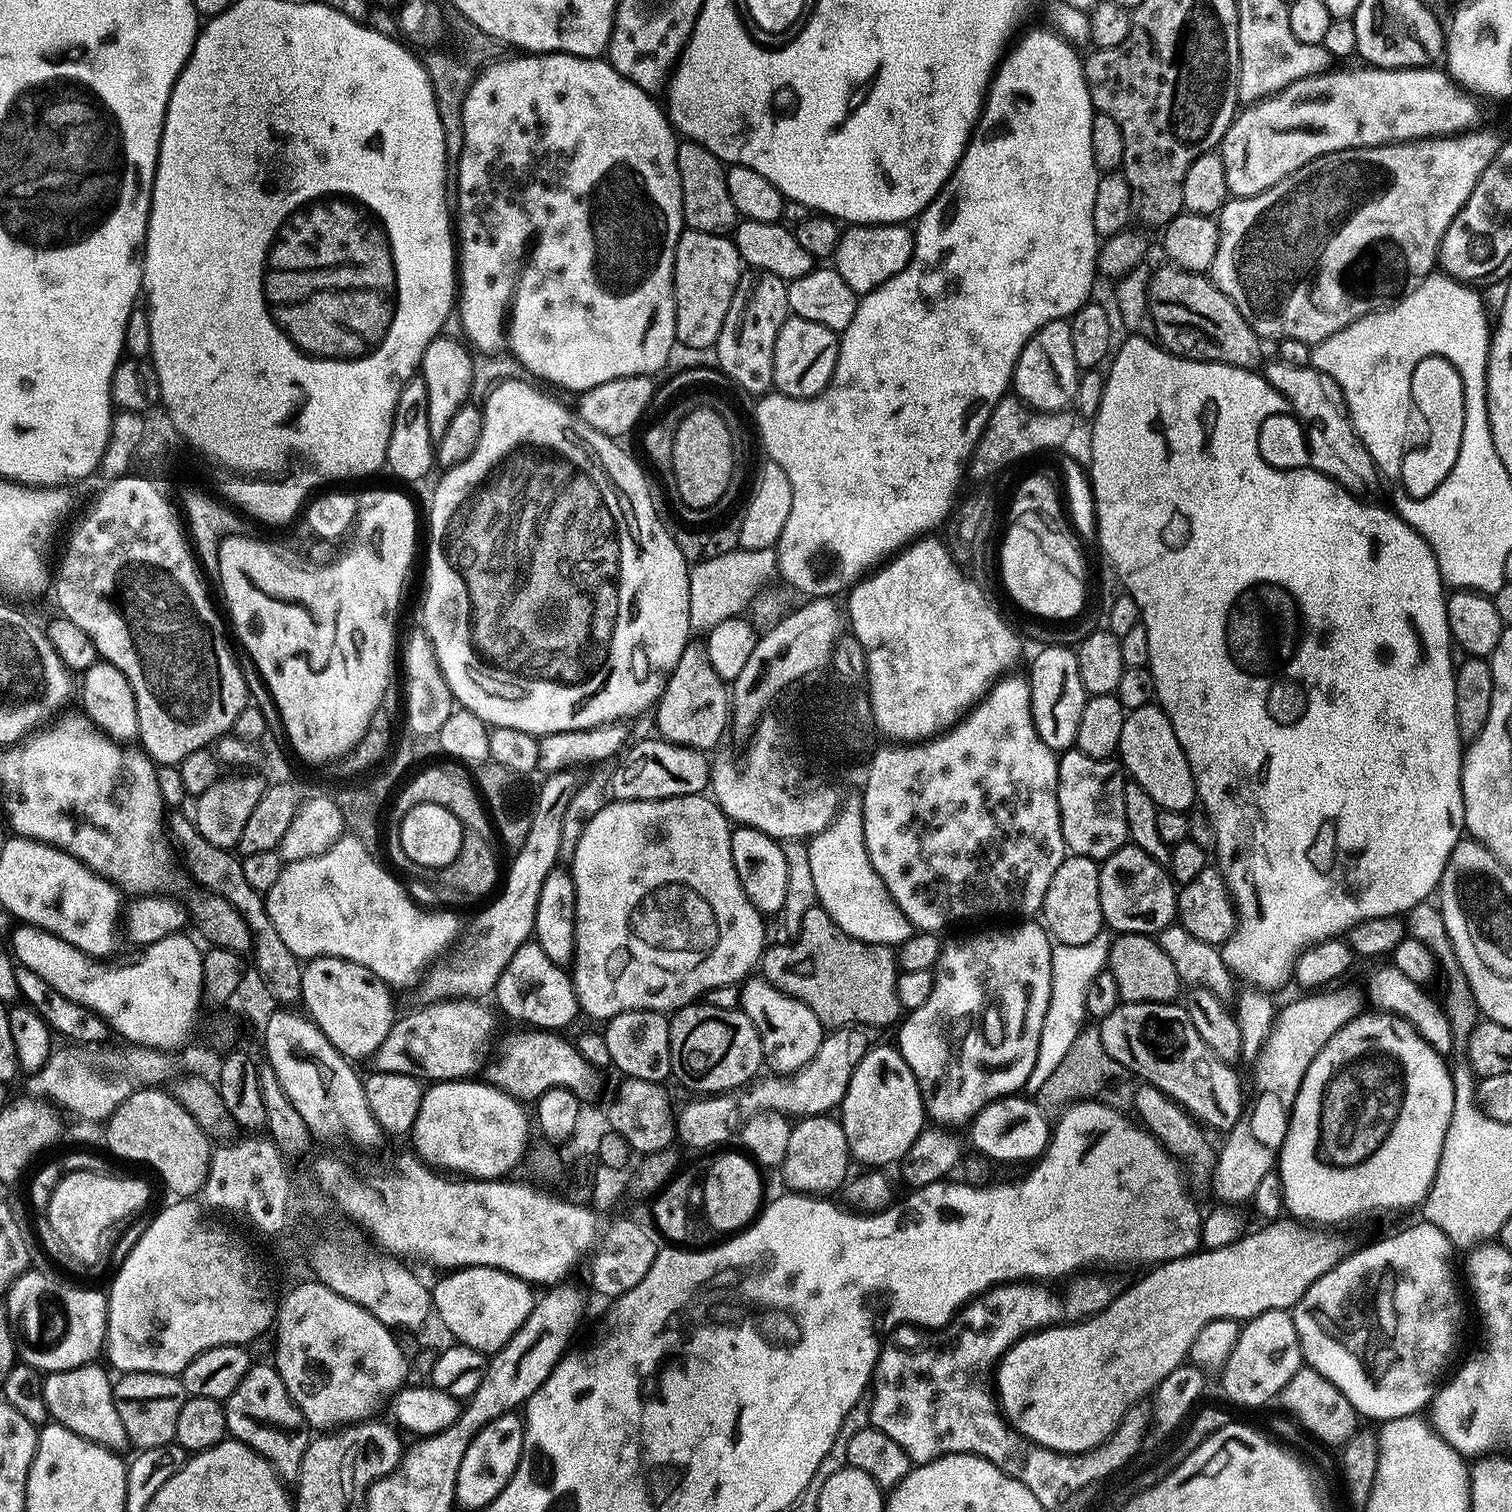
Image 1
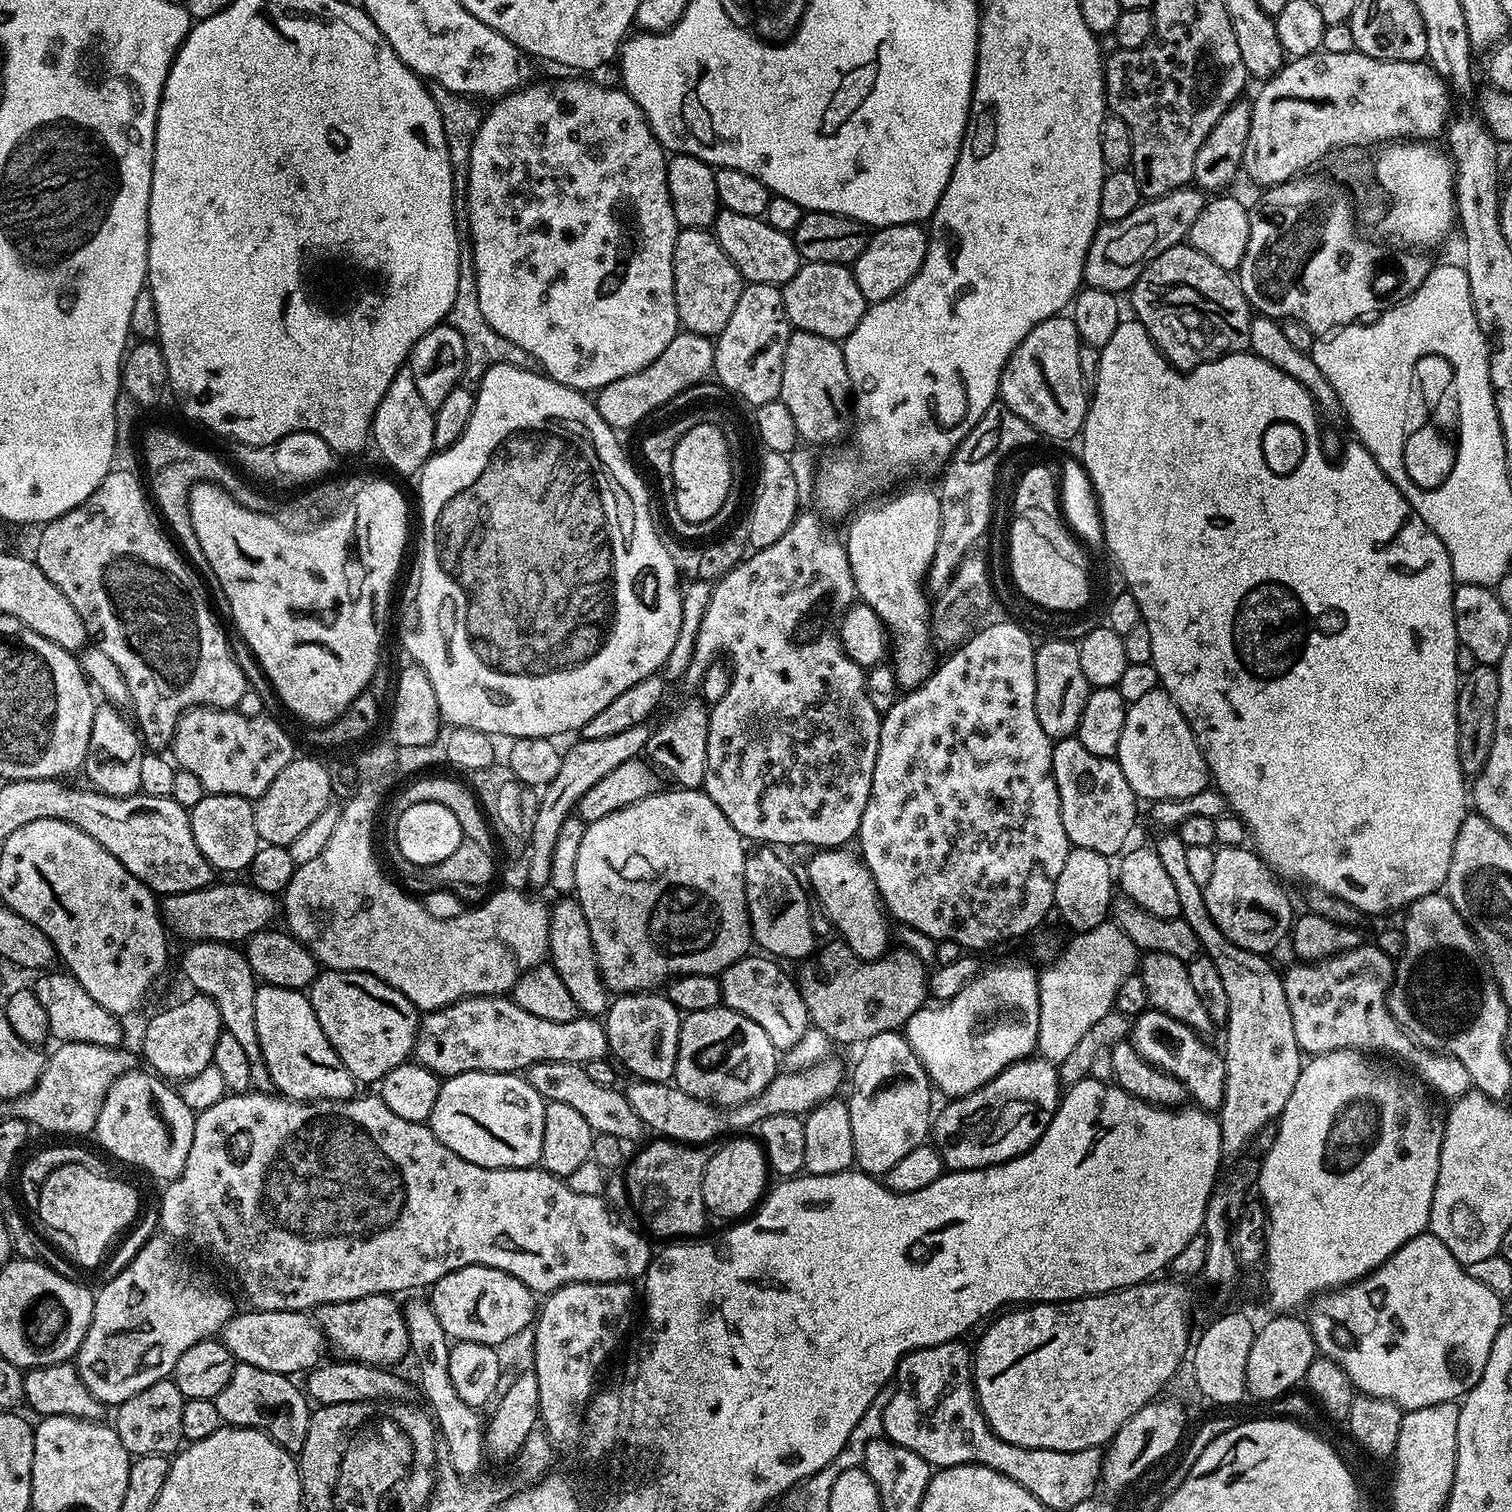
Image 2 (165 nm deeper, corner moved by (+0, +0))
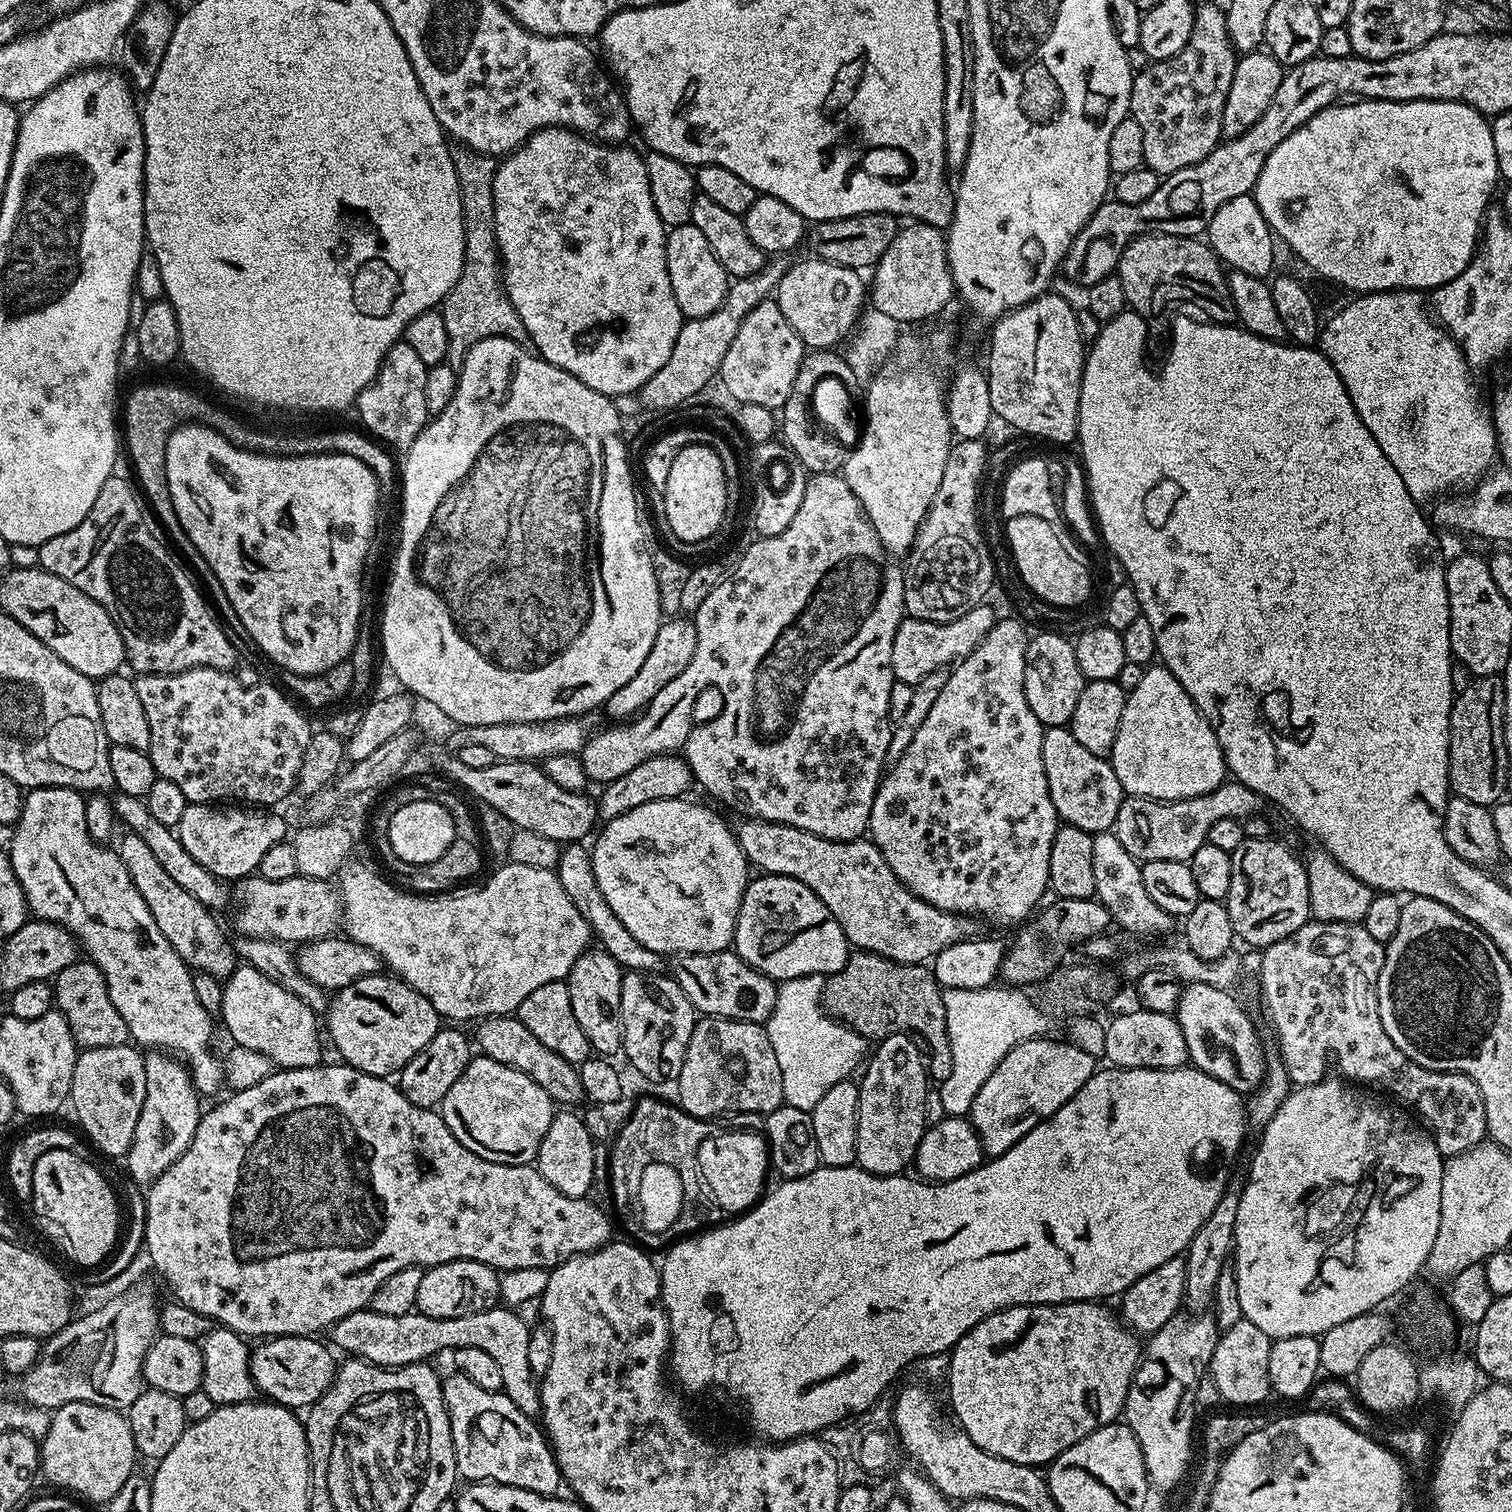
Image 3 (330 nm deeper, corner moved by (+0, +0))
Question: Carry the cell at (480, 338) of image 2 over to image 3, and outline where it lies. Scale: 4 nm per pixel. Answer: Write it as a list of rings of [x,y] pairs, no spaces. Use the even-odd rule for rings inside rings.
[[[456,146],[452,148],[454,170],[458,174],[458,186],[462,198],[464,215],[464,261],[462,274],[444,300],[442,311],[446,322],[448,339],[448,359],[450,370],[457,374],[462,370],[470,346],[482,342],[482,338],[510,338],[518,346],[532,348],[530,334],[518,318],[518,310],[510,302],[504,289],[504,277],[500,267],[500,251],[496,249],[496,227],[494,226],[494,174],[498,163],[495,156],[483,156],[470,148]]]

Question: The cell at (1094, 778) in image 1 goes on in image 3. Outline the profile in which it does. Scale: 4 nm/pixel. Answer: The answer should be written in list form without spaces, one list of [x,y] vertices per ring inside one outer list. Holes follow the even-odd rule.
[[[1065,726],[1045,731],[1042,758],[1054,810],[1064,824],[1078,826],[1078,830],[1093,834],[1115,829],[1118,810],[1126,793],[1122,782],[1118,782],[1118,774],[1105,757],[1090,754],[1090,750],[1074,738],[1071,727]]]

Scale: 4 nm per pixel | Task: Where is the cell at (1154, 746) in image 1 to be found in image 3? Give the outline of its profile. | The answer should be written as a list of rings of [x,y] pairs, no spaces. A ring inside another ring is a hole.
[[[1163,666],[1145,667],[1142,682],[1138,682],[1138,686],[1127,693],[1110,763],[1127,795],[1145,796],[1151,800],[1185,800],[1201,796],[1225,783],[1229,775],[1222,746],[1218,746],[1218,738],[1210,722],[1200,713],[1198,706],[1194,706],[1190,694],[1182,690],[1182,682],[1178,682],[1178,678],[1174,678],[1174,674],[1170,674],[1170,670]]]

